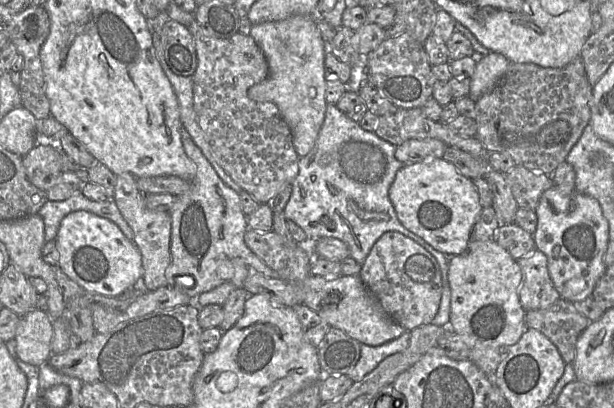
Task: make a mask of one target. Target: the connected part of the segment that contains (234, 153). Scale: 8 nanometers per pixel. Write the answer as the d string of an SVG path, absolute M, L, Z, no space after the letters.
M196 20L187 28L193 36L198 61L192 76L195 112L211 152L218 164L243 191L259 204L270 204L282 189L292 185L299 171L300 157L295 151L291 130L277 105L272 102L256 102L248 96L248 90L252 86L267 78L267 60L250 35L237 32L226 39L214 38L207 35Z

